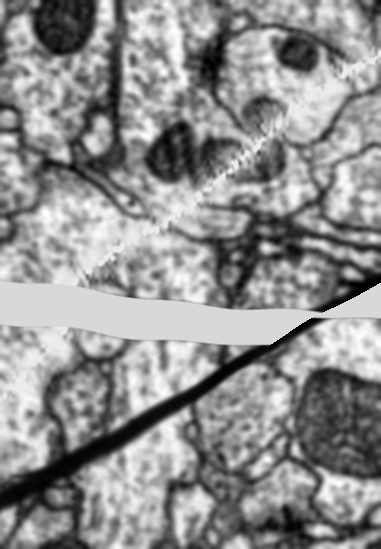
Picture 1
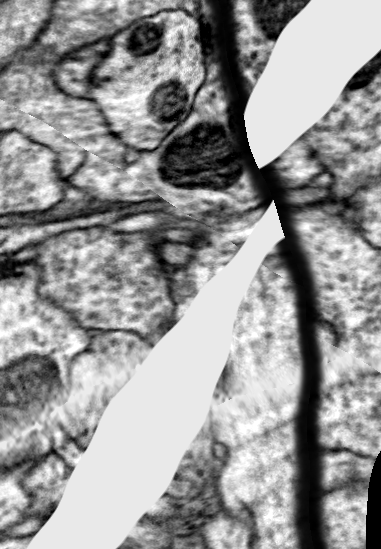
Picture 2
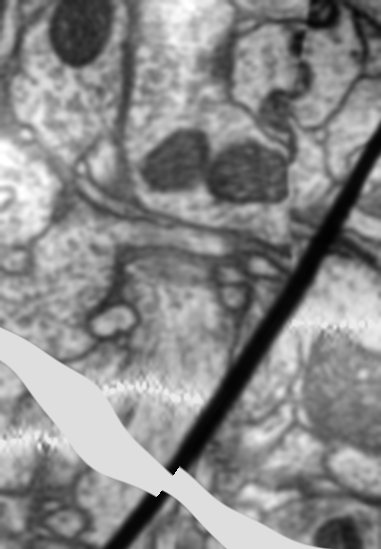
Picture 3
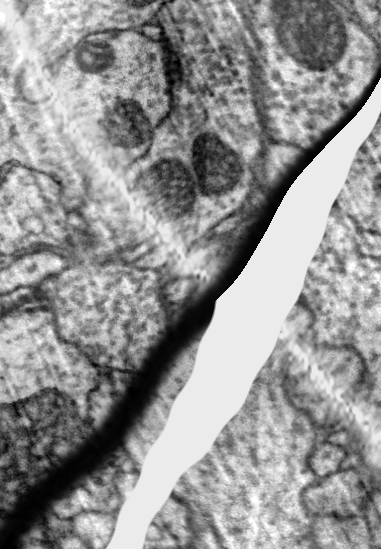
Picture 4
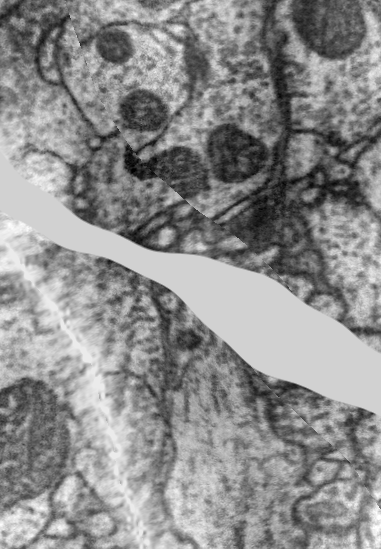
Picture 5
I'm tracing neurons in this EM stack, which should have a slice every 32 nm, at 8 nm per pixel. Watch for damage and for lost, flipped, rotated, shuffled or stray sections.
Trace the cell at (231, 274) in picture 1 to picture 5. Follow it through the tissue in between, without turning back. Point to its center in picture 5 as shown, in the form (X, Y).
(167, 301)

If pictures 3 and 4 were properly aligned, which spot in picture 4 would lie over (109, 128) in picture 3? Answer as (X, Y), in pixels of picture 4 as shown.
(279, 127)

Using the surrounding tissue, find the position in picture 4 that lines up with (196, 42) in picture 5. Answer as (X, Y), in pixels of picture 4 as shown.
(174, 44)

